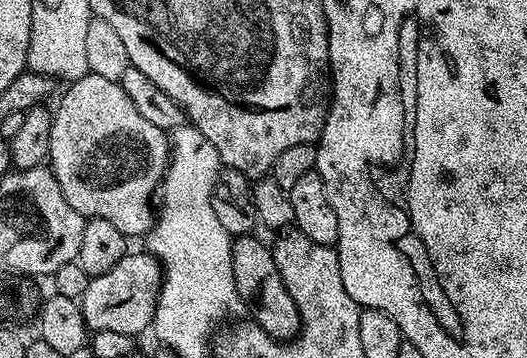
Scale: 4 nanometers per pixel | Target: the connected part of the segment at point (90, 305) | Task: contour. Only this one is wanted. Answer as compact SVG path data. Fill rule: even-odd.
M151 253L143 254L124 255L110 273L89 278L86 293L78 300L89 332L110 329L113 333L139 337L144 330L147 332L151 328L156 315L156 299L160 296L162 268Z

